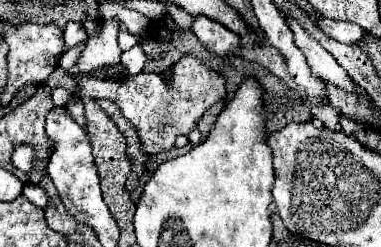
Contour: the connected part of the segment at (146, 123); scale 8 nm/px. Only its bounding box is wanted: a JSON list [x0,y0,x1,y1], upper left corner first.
[109,55,223,153]

